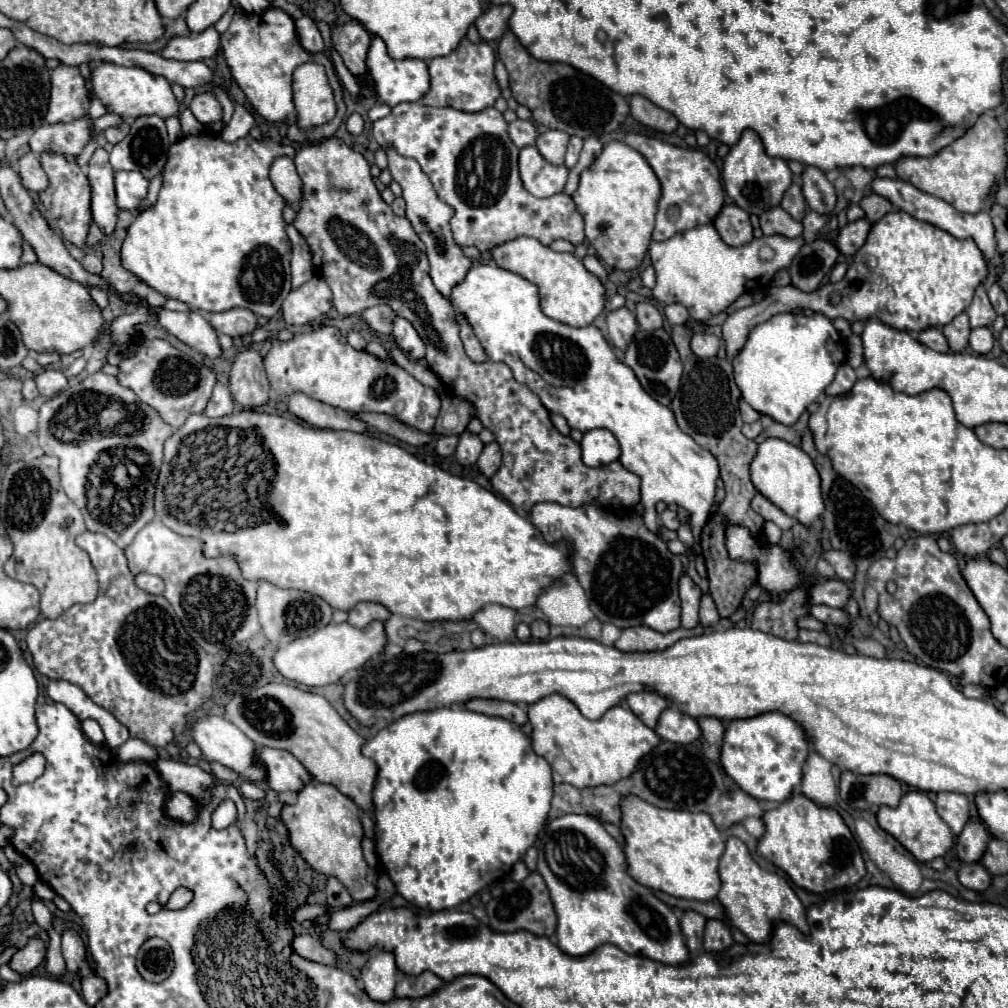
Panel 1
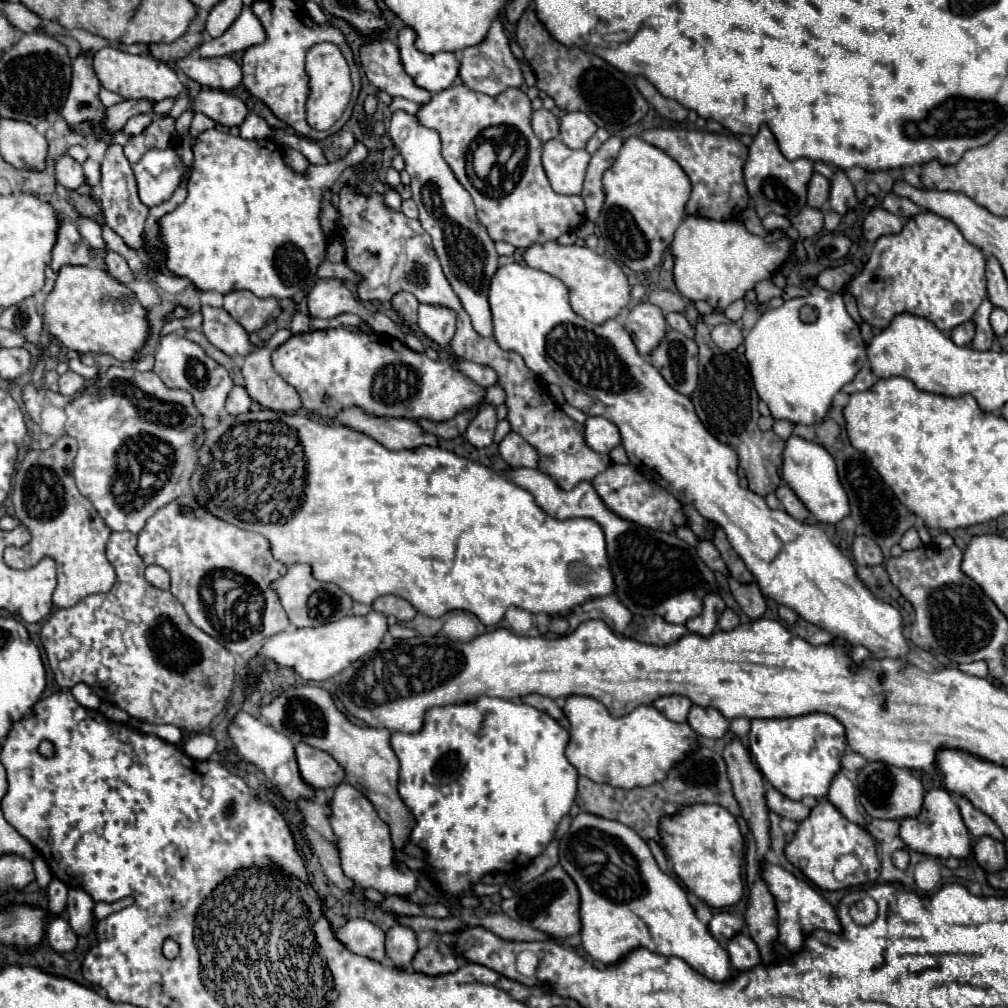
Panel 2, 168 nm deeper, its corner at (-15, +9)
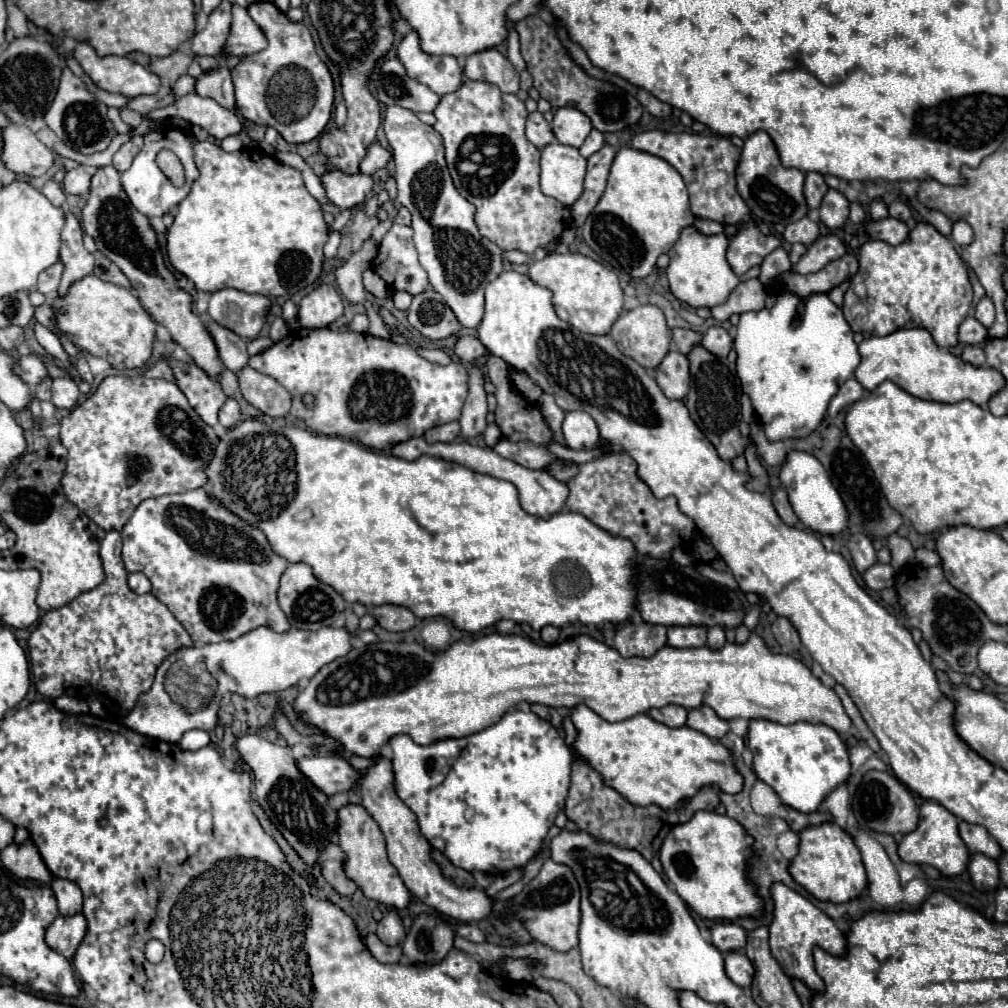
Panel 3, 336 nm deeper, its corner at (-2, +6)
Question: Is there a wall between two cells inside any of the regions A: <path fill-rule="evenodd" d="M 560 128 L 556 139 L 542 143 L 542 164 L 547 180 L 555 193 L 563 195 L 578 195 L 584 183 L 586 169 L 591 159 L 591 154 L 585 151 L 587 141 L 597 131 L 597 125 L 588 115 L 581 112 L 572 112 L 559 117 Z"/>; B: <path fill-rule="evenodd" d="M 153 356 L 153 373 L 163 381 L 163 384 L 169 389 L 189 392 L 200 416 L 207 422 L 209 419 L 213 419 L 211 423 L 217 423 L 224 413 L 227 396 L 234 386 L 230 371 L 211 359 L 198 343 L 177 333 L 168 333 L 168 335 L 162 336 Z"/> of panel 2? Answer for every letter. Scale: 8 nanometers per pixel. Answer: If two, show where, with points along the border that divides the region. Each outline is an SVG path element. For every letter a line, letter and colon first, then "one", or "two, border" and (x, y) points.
A: two, border (558, 137), (570, 148), (584, 149)
B: one

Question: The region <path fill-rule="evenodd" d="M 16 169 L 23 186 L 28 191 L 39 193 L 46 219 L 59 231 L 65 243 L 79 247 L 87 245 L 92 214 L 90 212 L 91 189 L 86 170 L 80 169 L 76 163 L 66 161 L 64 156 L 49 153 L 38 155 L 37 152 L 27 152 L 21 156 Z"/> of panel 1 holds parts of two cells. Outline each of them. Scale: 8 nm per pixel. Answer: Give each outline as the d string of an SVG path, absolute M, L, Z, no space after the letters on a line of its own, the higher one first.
M27 152L17 162L17 171L23 186L28 191L40 193L48 188L50 181L40 162L40 155L37 152Z
M42 153L40 162L50 181L48 188L39 193L46 219L59 231L65 243L79 247L87 245L92 214L90 212L91 189L86 170L80 169L76 163L66 161L66 157L61 155Z

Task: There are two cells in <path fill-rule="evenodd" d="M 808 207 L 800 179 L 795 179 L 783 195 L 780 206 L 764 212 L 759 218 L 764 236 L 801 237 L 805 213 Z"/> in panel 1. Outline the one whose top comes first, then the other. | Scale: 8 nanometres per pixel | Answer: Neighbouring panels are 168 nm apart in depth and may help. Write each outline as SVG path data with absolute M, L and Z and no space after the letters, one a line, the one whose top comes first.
M795 179L793 184L786 190L781 200L780 207L786 210L791 218L795 218L797 221L802 221L804 219L808 207L802 191L800 179Z
M780 206L767 210L759 218L764 236L779 234L779 236L785 236L786 238L796 238L803 234L802 221L791 218L790 214Z

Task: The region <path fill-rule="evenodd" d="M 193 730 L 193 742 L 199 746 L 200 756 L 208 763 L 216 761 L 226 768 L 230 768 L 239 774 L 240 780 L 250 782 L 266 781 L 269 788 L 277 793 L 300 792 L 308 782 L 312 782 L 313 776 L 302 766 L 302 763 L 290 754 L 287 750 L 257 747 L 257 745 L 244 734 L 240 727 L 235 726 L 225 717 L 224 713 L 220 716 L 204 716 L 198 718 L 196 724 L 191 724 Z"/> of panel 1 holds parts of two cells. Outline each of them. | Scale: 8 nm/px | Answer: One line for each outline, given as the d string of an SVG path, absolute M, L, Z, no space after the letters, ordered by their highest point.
M224 713L220 716L204 716L198 718L196 724L191 724L193 730L193 742L199 746L200 756L208 763L216 761L226 768L230 768L239 774L240 780L250 782L264 782L267 780L267 768L256 758L257 745L244 734L240 727L235 726L225 717Z
M257 747L256 758L267 768L267 785L277 793L298 793L313 780L312 774L287 750Z

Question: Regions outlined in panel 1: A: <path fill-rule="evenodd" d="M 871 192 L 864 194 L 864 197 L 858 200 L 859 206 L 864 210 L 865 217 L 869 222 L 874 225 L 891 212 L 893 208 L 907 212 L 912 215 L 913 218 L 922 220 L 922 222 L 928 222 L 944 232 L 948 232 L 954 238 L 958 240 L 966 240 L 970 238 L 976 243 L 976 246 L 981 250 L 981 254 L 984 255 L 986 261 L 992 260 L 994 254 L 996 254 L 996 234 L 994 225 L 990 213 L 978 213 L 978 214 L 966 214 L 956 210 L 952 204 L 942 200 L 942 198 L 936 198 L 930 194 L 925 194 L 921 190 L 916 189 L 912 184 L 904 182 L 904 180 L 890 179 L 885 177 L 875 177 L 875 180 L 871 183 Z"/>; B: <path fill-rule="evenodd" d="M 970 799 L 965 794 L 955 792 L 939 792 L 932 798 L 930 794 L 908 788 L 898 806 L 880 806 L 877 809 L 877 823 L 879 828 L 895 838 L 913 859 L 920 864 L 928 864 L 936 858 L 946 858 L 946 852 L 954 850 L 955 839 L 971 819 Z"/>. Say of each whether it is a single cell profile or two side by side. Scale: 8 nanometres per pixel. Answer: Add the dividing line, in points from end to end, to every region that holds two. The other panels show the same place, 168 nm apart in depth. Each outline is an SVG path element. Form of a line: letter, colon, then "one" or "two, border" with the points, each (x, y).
A: two, border (871, 192), (883, 196), (894, 207)
B: two, border (933, 797), (935, 810), (956, 837)

